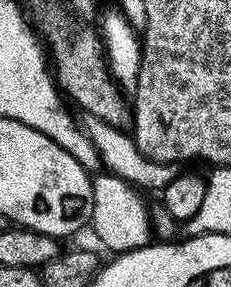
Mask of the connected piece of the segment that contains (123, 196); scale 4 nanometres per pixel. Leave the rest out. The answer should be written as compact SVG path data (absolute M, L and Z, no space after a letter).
M96 116L88 118L86 136L94 144L103 167L107 167L114 173L97 173L92 178L90 230L96 233L97 240L106 249L112 250L111 252L137 250L140 246L149 245L153 241L152 218L148 215L147 208L140 203L135 188L128 182L133 182L136 186L145 186L148 190L156 189L156 192L160 192L163 191L166 184L170 184L170 180L174 180L182 173L181 167L175 162L155 162L150 160L150 156L142 156L142 152L136 147L135 137L126 133L123 129L110 127Z

